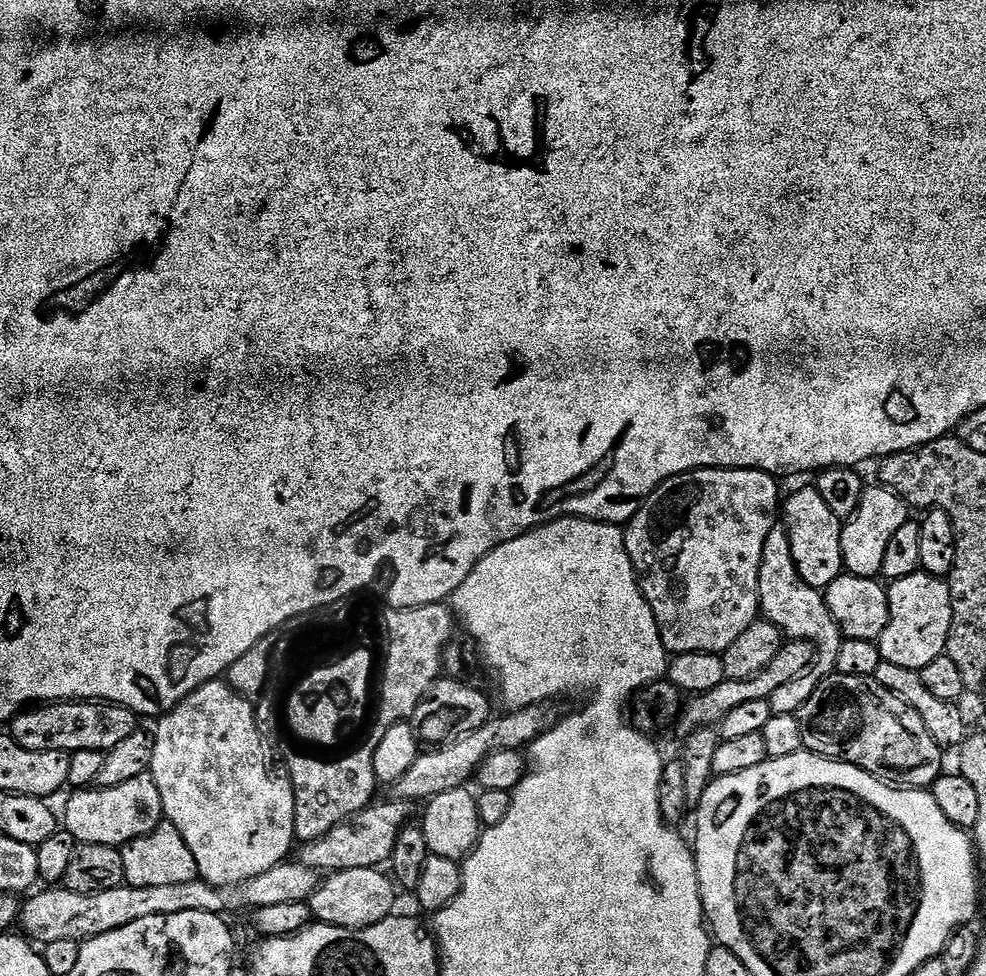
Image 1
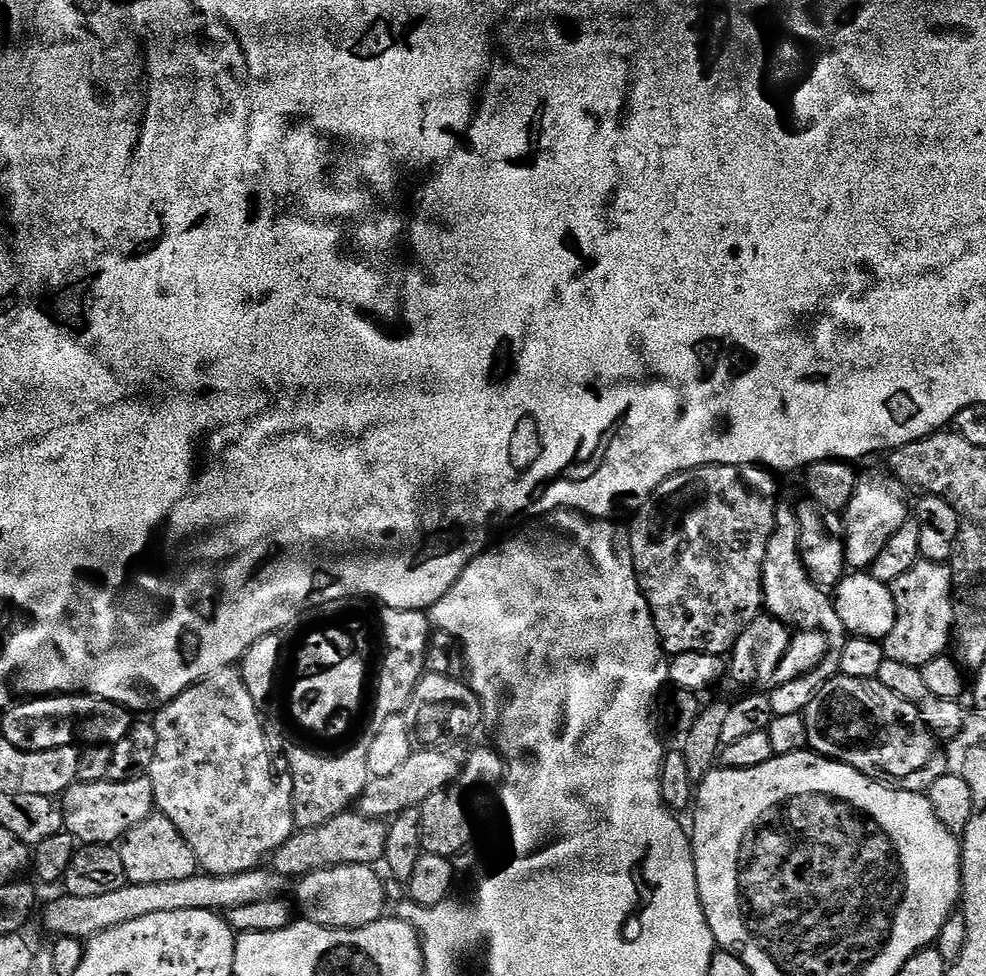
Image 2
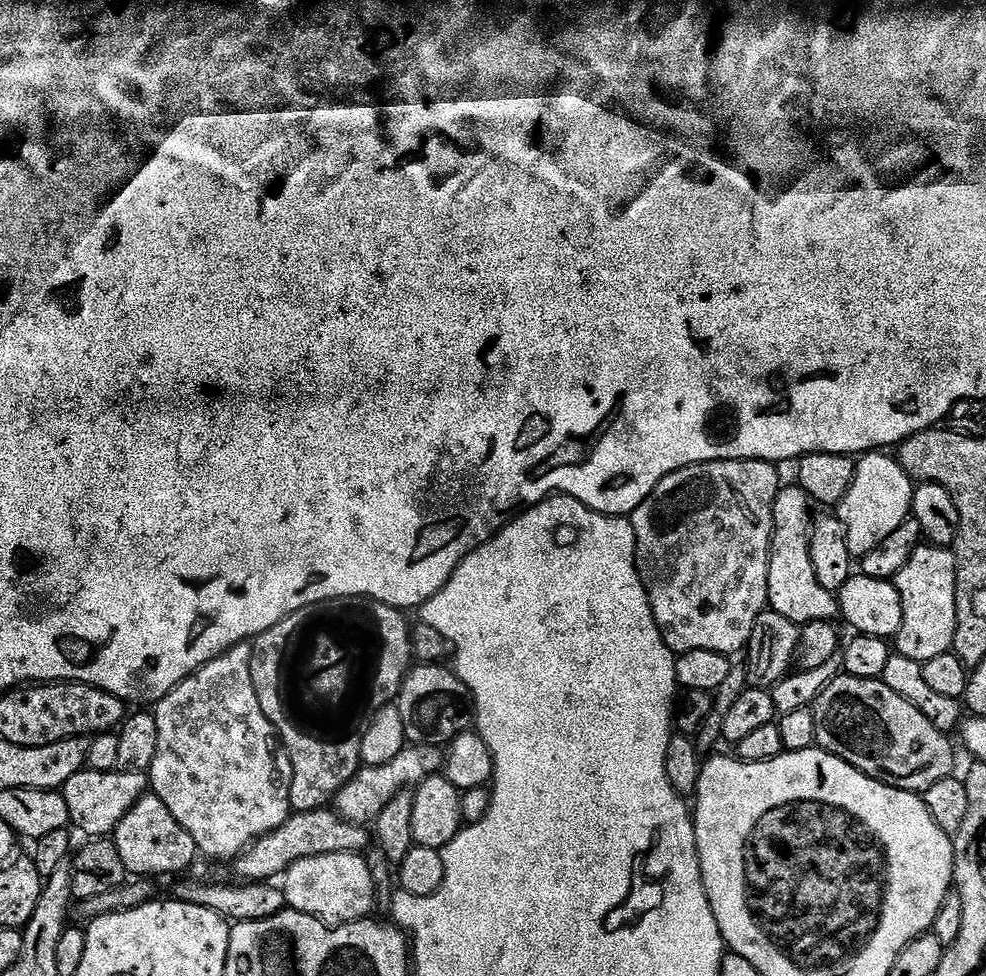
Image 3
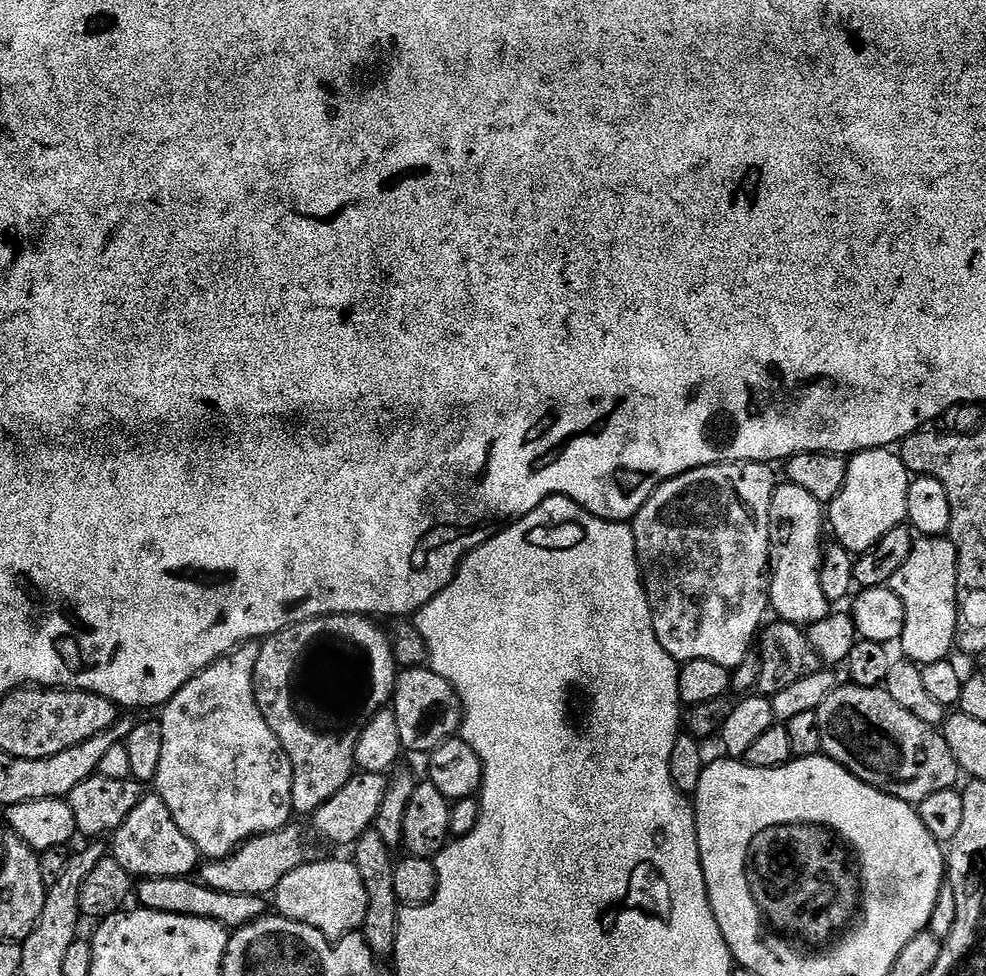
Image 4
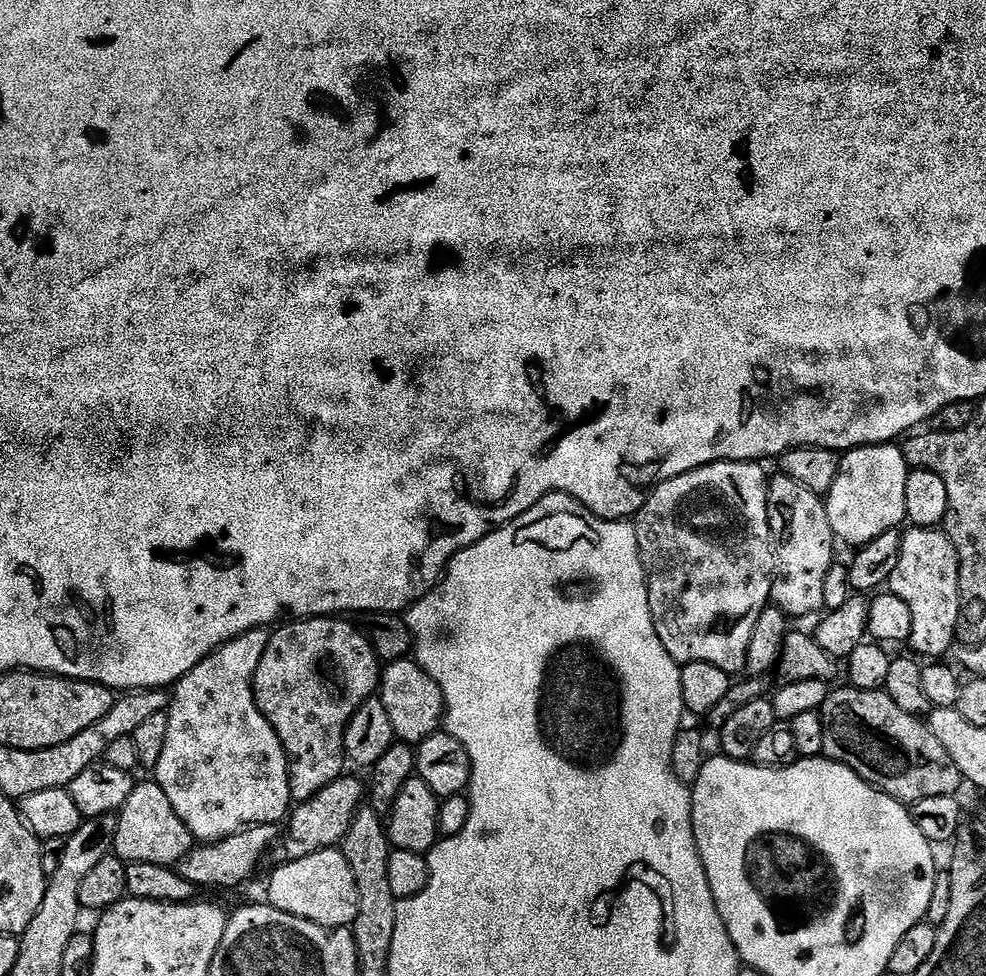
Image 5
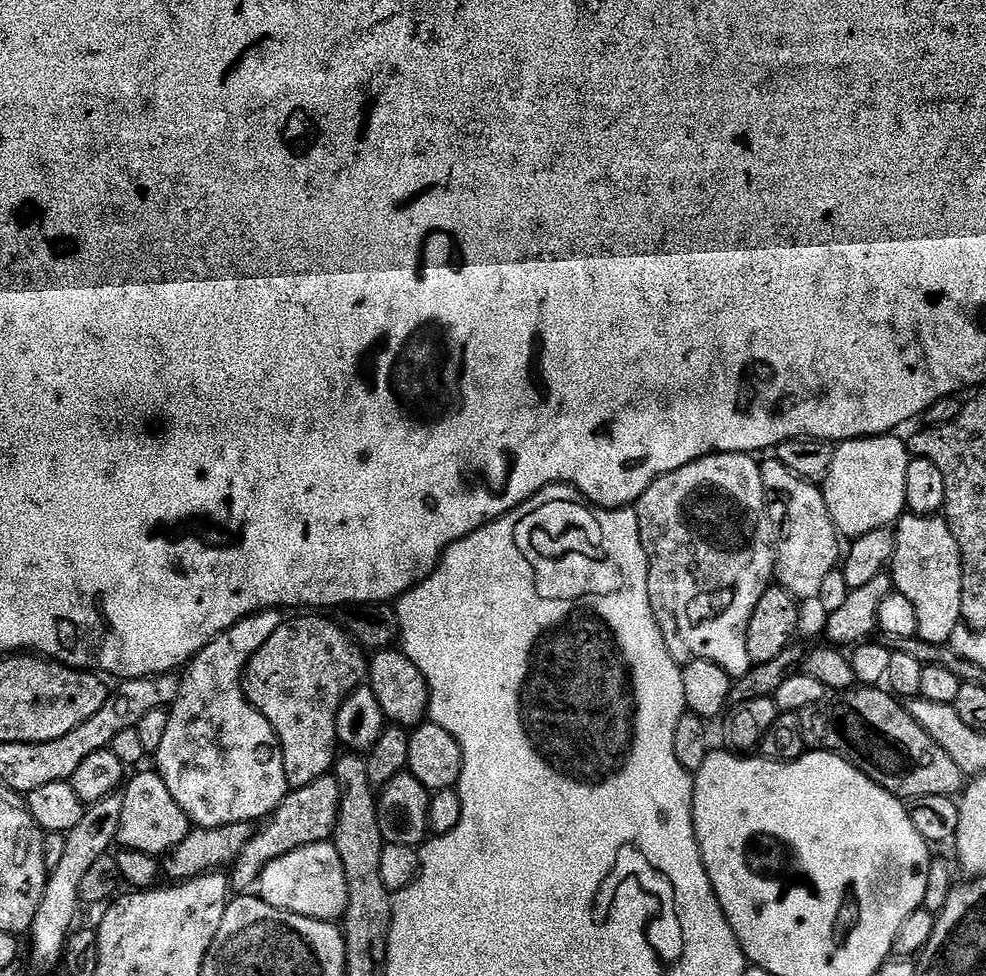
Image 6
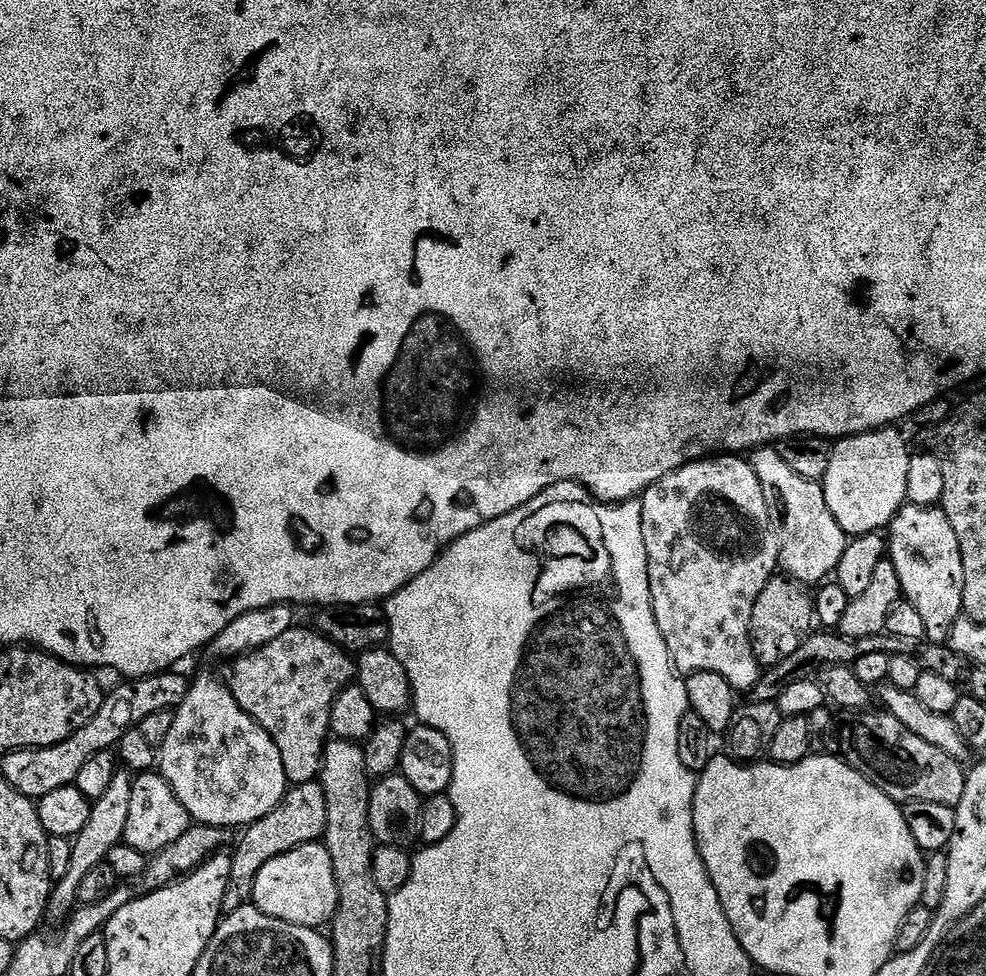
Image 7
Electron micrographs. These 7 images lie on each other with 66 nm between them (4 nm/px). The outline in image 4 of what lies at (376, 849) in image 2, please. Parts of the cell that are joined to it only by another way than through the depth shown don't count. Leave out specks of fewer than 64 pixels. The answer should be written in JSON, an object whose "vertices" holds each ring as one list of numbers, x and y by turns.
{"vertices":[[285,826,275,832,266,832,249,839,243,846,237,847,223,862,208,862,204,869,199,869,199,883,219,892,247,892,255,890,268,894,280,883,280,879,294,866,296,843,300,832,293,826]]}

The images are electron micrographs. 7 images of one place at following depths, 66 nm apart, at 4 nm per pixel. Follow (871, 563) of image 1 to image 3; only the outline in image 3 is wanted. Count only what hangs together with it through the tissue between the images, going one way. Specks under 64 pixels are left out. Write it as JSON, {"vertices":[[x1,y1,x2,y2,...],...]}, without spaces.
{"vertices":[[877,450,861,455,856,460,854,482,846,498,838,505,838,515,846,526,846,542,850,546,853,557,863,558,878,546,882,546,882,542,886,542,886,538,890,538,890,534,894,534,894,530,898,530,898,526,902,526,902,522,906,522,911,517,913,491,914,481,902,470,899,459,892,457,891,460,888,454]]}

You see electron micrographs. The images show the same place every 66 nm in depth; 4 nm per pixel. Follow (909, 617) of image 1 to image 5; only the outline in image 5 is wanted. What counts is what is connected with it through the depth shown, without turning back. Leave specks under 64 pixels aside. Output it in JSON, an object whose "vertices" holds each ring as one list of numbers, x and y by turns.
{"vertices":[[909,527,907,531,902,535,898,566,894,566,894,574,890,574,887,587,895,596,902,598,906,606,910,606,914,626,907,643,913,648,911,651,920,658,944,658,957,643,956,627,960,625,958,554,942,530]]}

